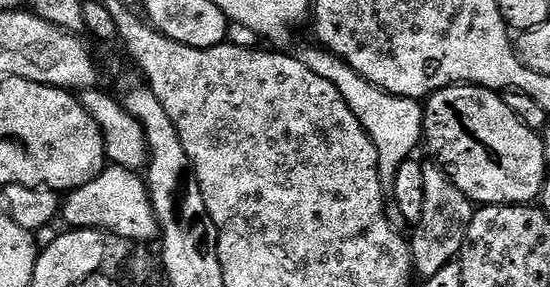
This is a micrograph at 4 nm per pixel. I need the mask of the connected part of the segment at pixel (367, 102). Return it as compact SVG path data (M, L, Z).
M324 49L316 50L300 52L299 58L307 65L307 69L311 69L311 73L319 73L319 77L331 81L331 85L335 85L335 89L343 93L351 113L355 113L359 125L363 125L363 129L369 132L371 141L377 147L382 180L392 181L399 165L403 165L414 154L413 150L417 146L422 146L424 106L418 100L404 99L379 89L374 83L355 73L355 69L347 66L337 55Z

